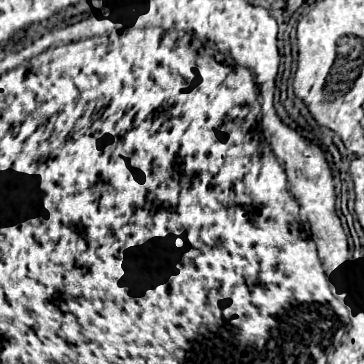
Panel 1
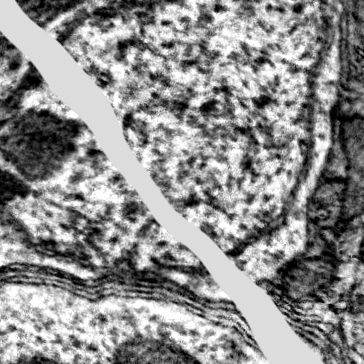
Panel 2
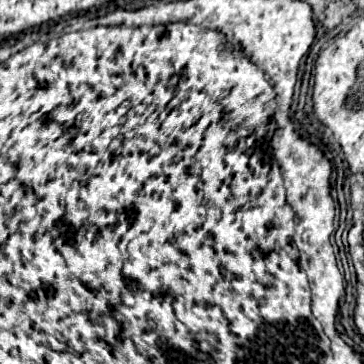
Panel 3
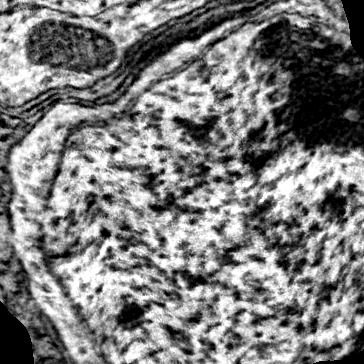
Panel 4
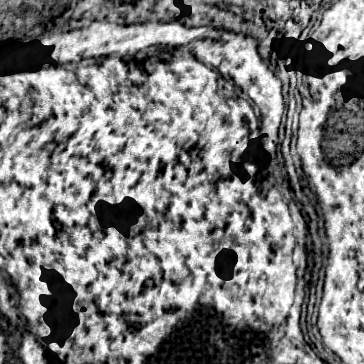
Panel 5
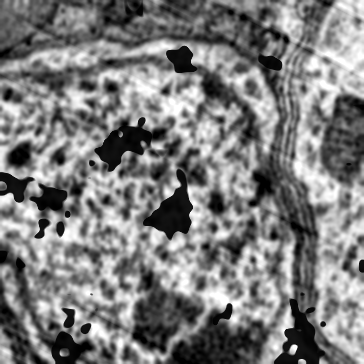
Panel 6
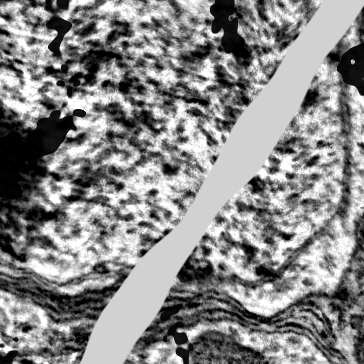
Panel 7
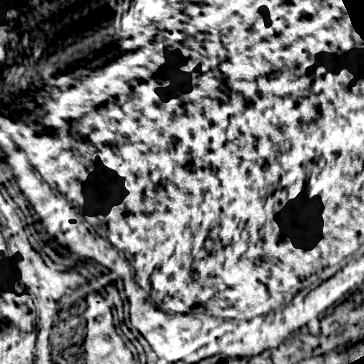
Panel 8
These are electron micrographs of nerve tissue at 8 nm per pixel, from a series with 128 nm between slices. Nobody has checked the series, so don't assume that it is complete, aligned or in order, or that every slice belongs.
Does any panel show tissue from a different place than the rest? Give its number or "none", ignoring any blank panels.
none

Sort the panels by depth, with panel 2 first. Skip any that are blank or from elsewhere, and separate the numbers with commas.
2, 6, 5, 7, 4, 8, 1, 3

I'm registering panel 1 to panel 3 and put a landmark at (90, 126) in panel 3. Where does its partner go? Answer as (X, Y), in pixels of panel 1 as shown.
(83, 139)

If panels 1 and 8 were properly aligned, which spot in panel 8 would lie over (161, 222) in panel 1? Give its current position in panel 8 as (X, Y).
(187, 137)

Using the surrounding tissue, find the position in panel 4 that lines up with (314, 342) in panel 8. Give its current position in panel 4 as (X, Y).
(1, 285)

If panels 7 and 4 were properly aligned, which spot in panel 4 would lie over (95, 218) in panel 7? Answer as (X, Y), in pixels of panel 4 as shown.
(221, 108)

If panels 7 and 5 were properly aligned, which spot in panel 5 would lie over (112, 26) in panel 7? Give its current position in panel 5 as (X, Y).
(50, 255)

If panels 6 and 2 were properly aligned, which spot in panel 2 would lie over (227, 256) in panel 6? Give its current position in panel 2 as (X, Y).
(88, 217)

